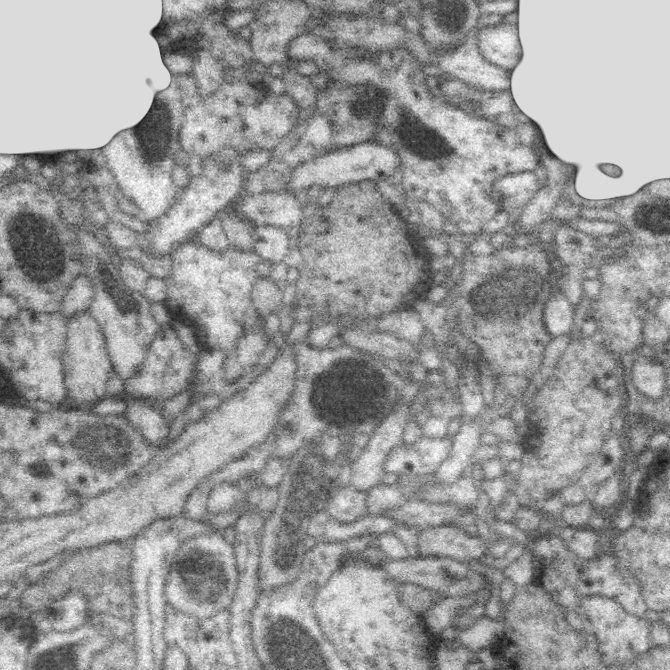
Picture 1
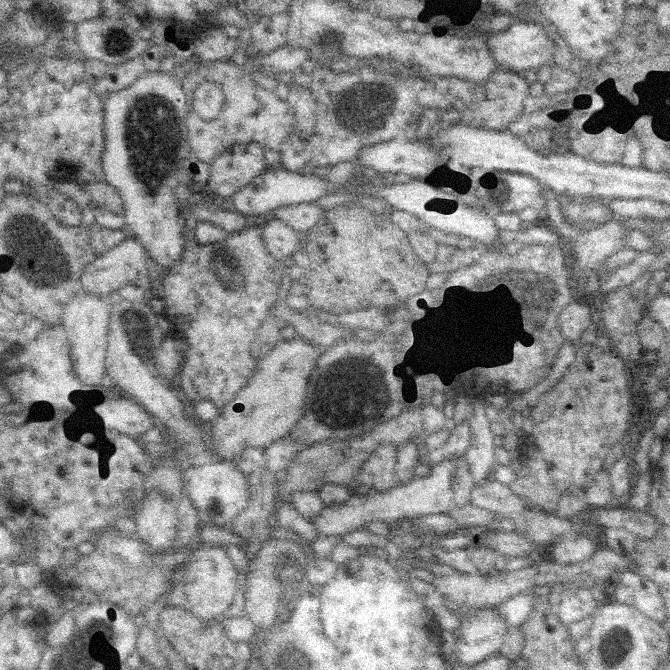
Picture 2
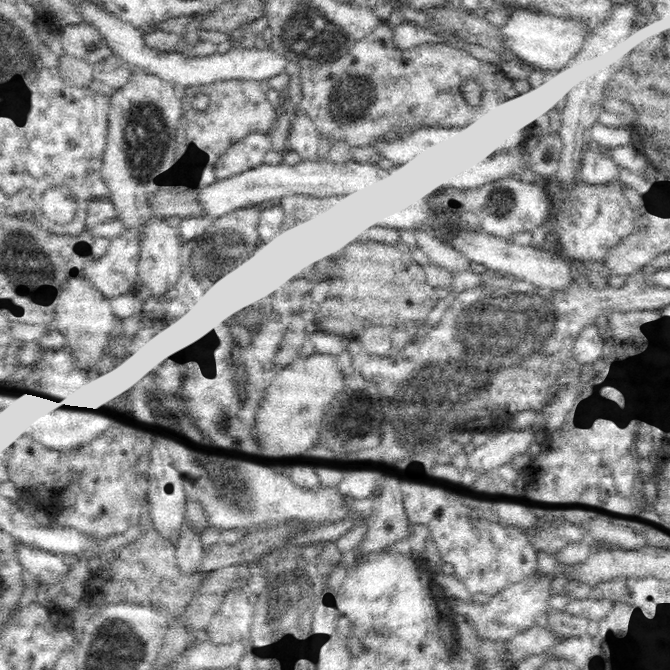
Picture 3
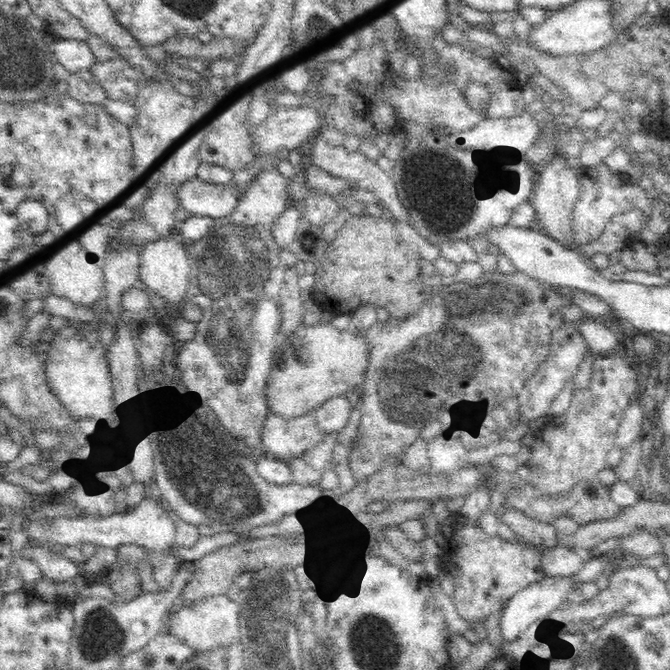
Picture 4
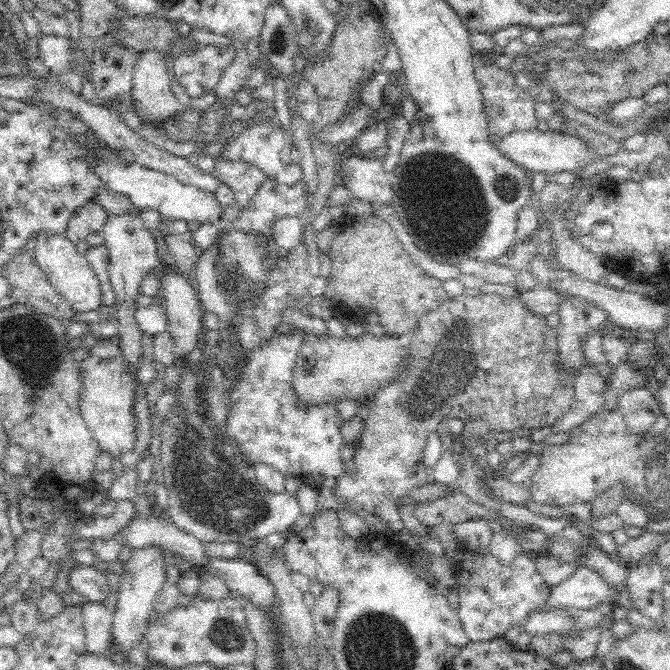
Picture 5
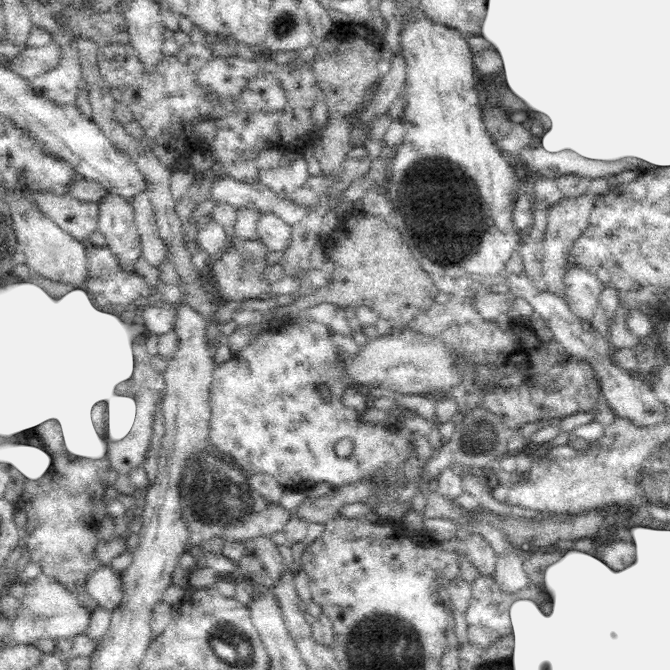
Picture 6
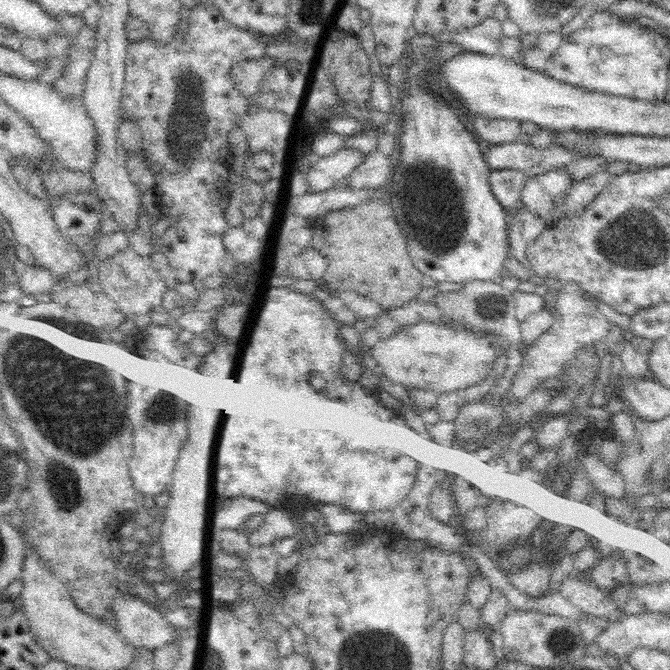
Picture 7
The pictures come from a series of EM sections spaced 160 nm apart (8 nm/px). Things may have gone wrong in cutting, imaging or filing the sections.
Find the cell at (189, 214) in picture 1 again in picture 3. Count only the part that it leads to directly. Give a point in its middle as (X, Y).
(248, 152)

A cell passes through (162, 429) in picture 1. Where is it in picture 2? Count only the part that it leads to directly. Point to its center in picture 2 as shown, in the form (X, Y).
(130, 416)

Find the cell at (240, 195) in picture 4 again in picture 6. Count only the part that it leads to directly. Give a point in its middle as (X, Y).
(66, 132)

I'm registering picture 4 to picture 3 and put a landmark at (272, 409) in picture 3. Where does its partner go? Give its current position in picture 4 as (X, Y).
(265, 379)

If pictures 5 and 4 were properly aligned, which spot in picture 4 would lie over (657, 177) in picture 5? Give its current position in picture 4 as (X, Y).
(652, 171)

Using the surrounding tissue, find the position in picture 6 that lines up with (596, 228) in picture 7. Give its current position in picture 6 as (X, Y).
(603, 238)

